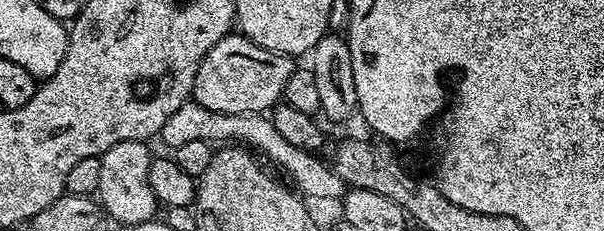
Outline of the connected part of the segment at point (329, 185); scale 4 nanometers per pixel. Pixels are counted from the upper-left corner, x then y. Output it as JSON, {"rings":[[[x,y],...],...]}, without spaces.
{"rings":[[[189,100],[162,124],[158,135],[159,141],[164,141],[168,148],[175,148],[178,144],[187,144],[190,140],[206,140],[213,144],[239,144],[245,148],[251,148],[265,159],[270,158],[276,165],[281,166],[292,177],[291,185],[305,199],[312,198],[336,198],[343,199],[346,193],[346,183],[342,176],[338,176],[331,165],[328,166],[311,150],[303,150],[290,144],[274,128],[271,117],[267,113],[259,114],[227,114],[226,112],[214,112],[207,110],[195,100]]]}

